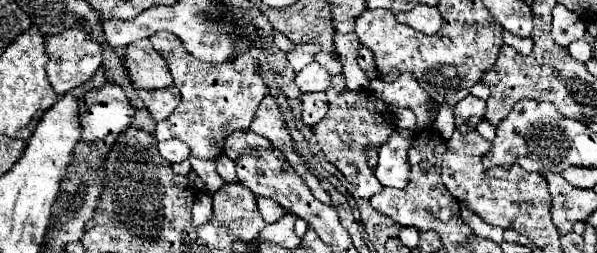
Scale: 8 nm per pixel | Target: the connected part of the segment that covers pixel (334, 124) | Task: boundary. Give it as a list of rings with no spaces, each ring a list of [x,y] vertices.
[[[332,76],[332,84],[326,90],[328,94],[328,114],[326,118],[314,126],[314,134],[316,140],[322,148],[322,152],[326,154],[326,158],[344,174],[344,178],[356,186],[356,194],[360,198],[370,198],[374,194],[378,194],[384,186],[378,182],[378,178],[374,176],[372,168],[368,166],[368,156],[366,150],[372,148],[380,148],[394,132],[394,116],[390,112],[390,108],[376,100],[372,96],[372,92],[368,90],[348,90],[344,84],[344,76]]]

